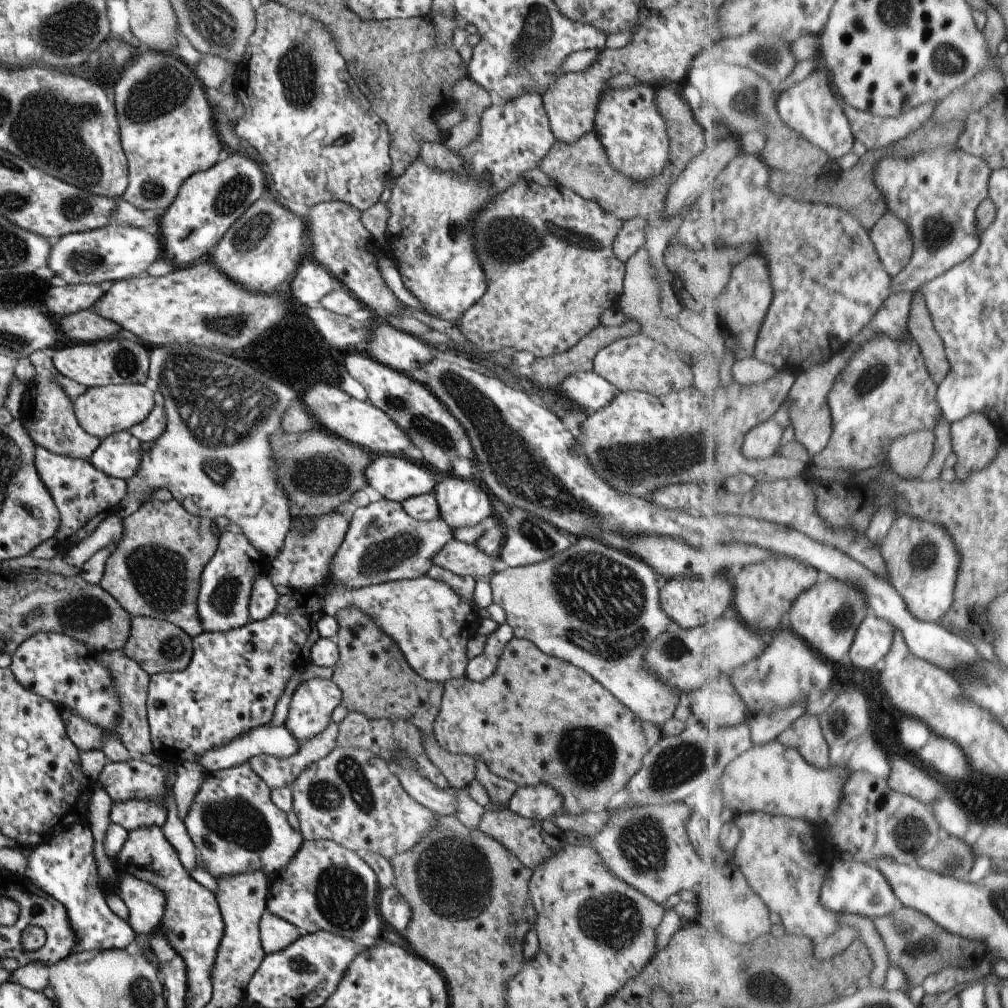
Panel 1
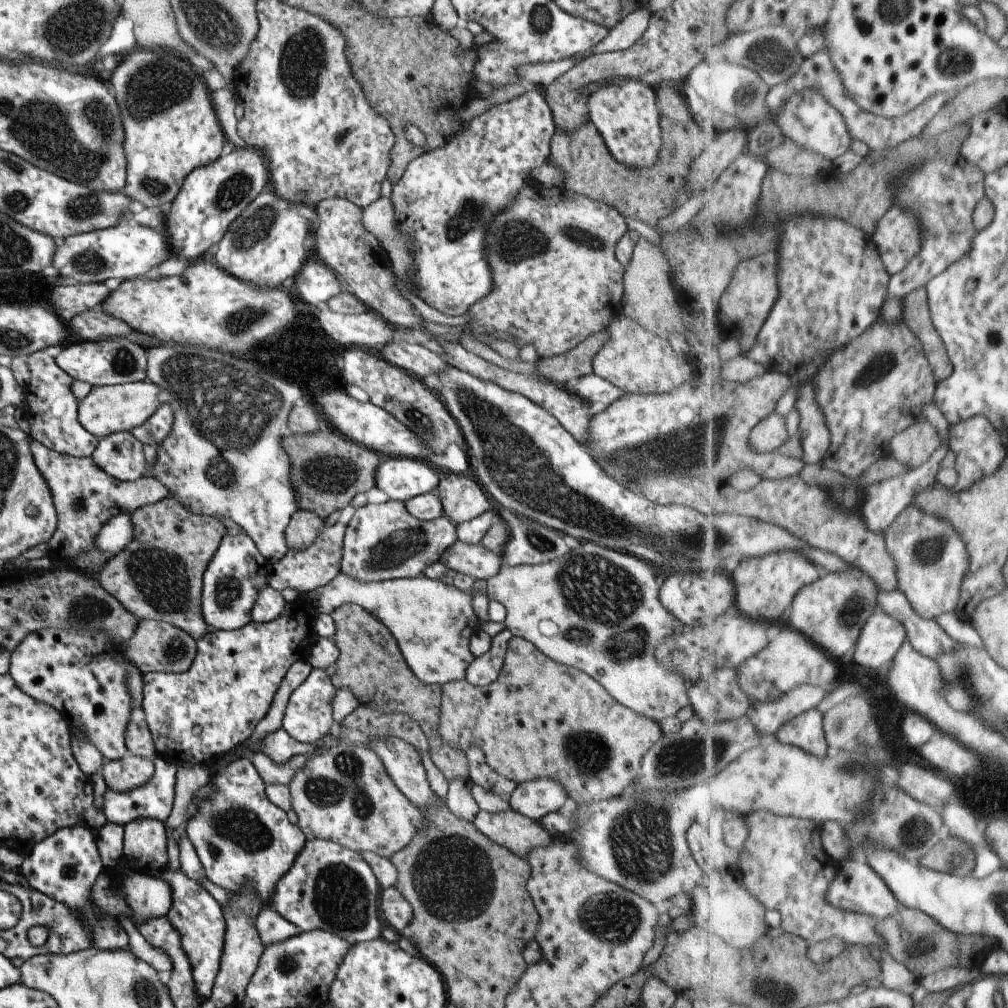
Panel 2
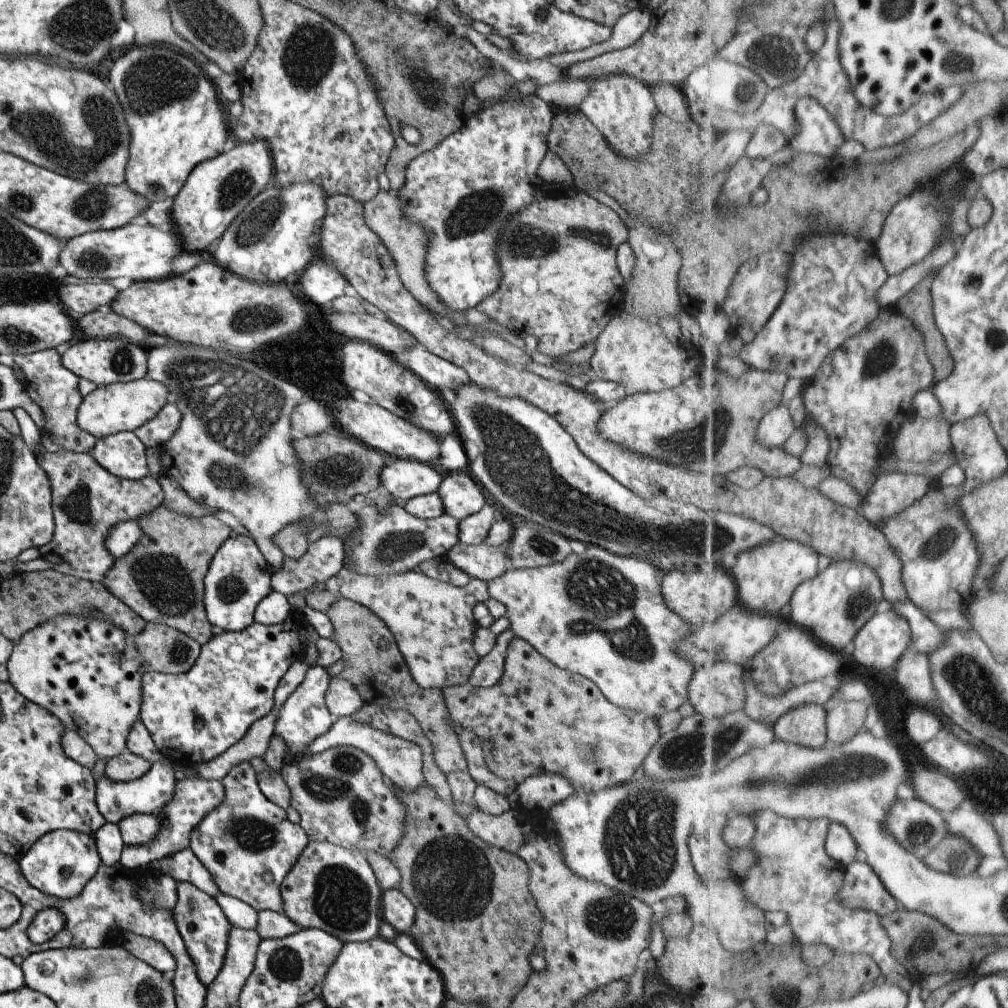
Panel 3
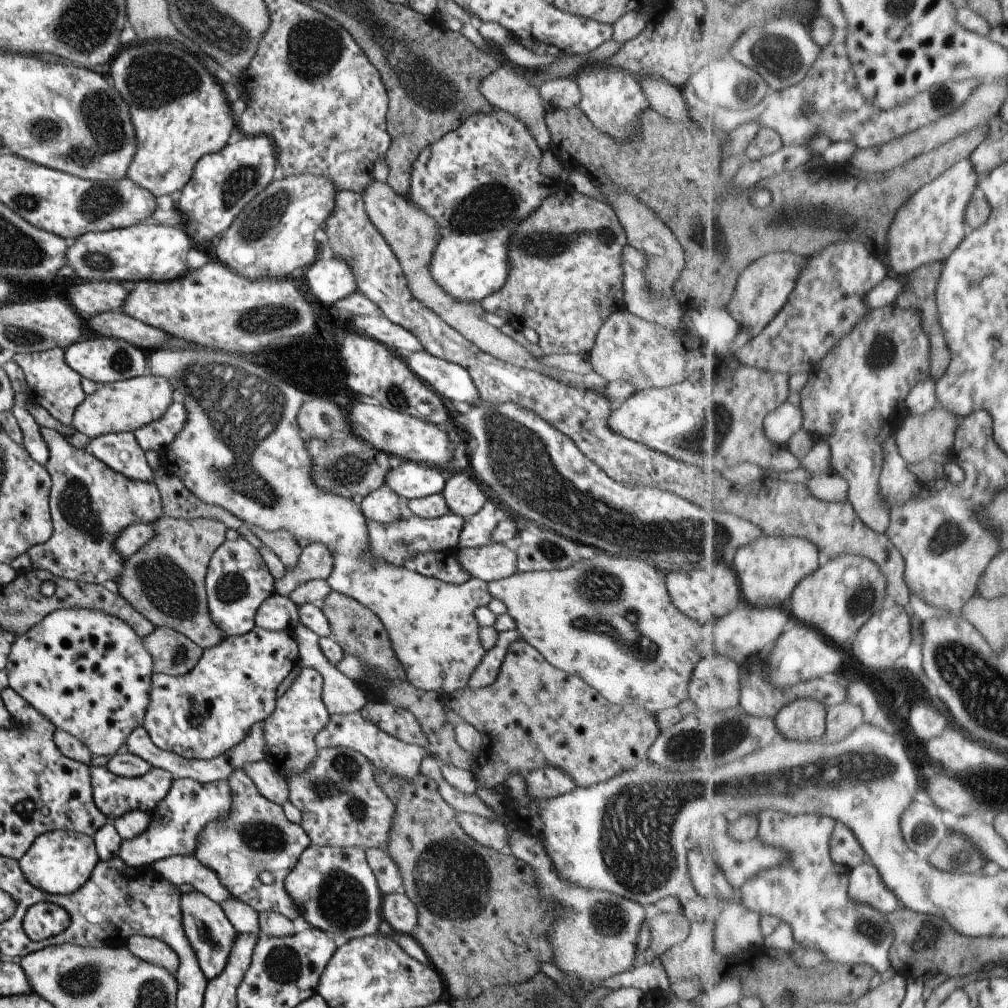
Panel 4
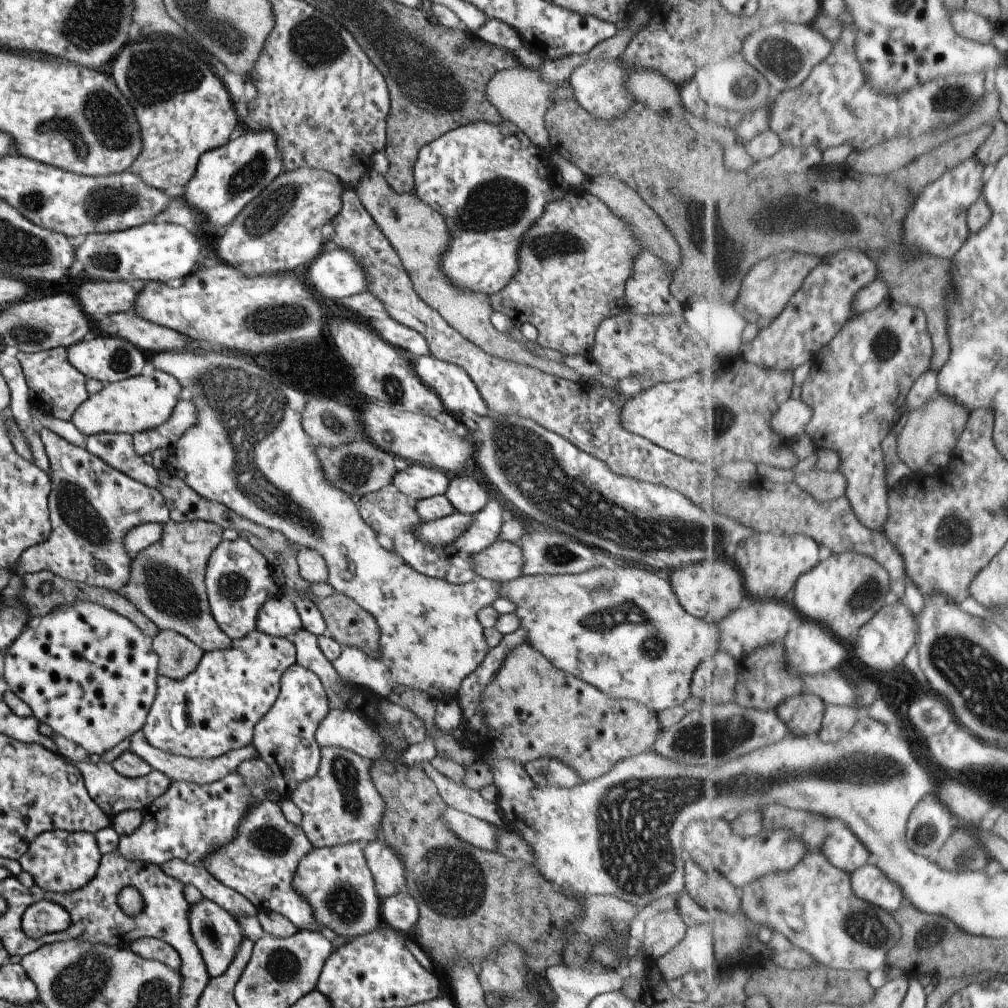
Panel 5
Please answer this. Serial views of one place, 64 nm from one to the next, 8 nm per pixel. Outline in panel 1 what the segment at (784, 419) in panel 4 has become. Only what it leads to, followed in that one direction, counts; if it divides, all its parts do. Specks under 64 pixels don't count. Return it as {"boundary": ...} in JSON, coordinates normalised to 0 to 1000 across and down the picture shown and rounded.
{"boundary":[[[767,414],[748,424],[740,432],[738,443],[740,453],[745,455],[760,455],[769,451],[775,446],[773,440],[775,440],[777,428]]]}

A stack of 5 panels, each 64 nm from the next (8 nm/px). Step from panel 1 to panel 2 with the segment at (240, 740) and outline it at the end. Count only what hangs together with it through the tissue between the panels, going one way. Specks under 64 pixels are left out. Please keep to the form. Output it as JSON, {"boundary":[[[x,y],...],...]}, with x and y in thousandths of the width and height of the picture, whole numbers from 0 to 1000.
{"boundary":[[[279,722],[265,728],[258,739],[258,746],[263,748],[269,756],[281,759],[290,749],[309,749],[313,746],[313,737],[295,737],[291,735]]]}

